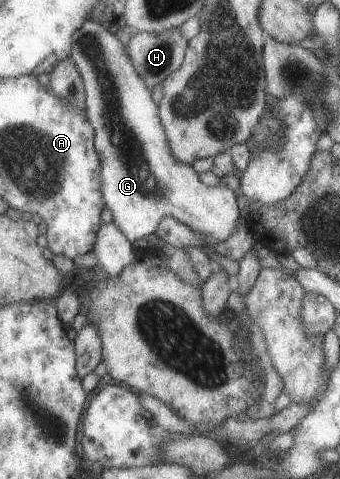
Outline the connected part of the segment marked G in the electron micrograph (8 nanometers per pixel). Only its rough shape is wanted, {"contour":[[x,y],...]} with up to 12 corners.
{"contour":[[85,20],[72,60],[104,198],[131,243],[176,217],[216,242],[237,191],[176,158],[127,46]]}

